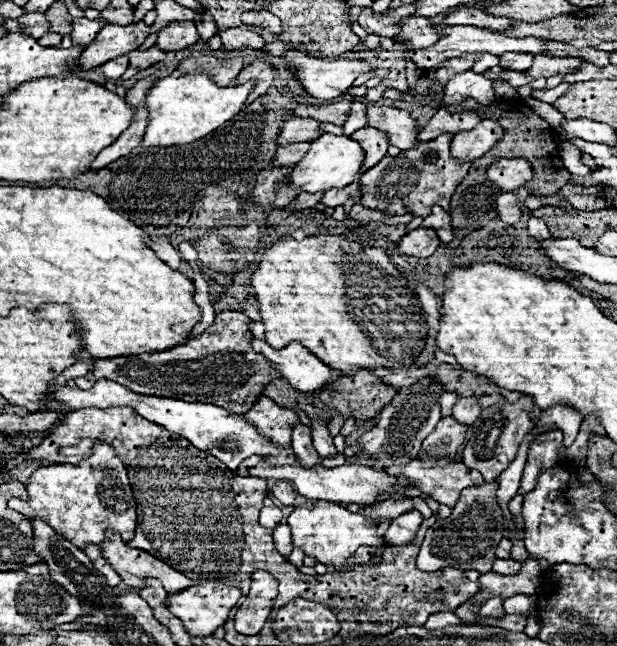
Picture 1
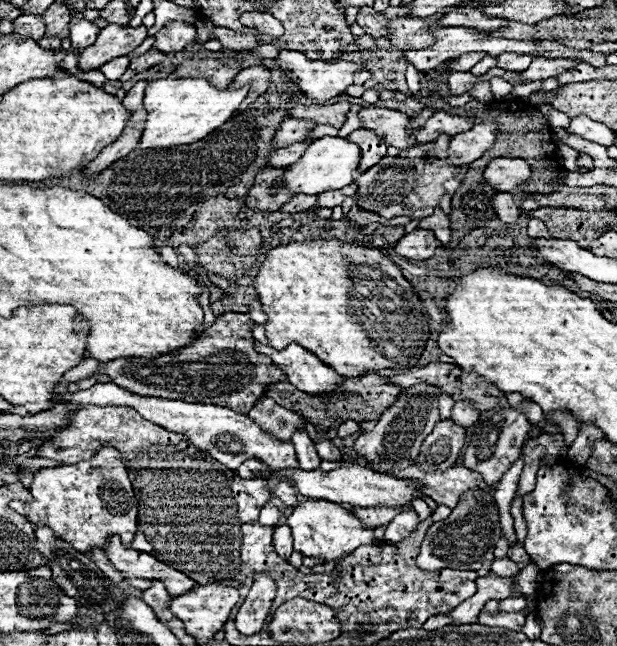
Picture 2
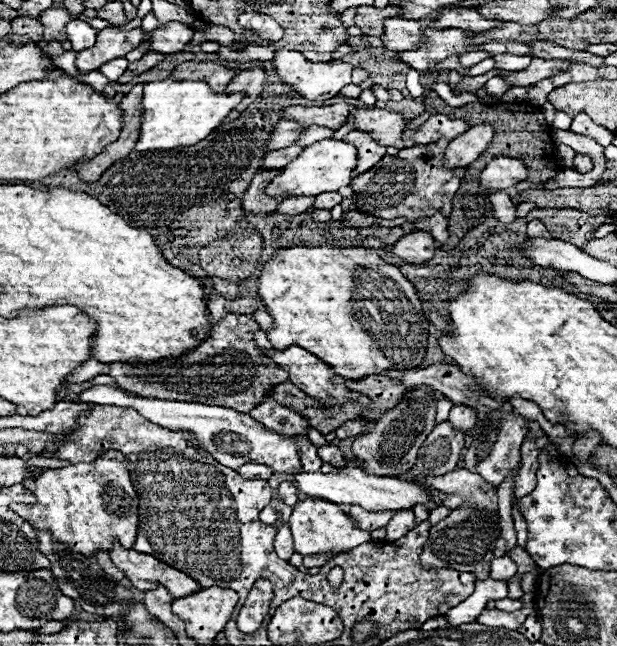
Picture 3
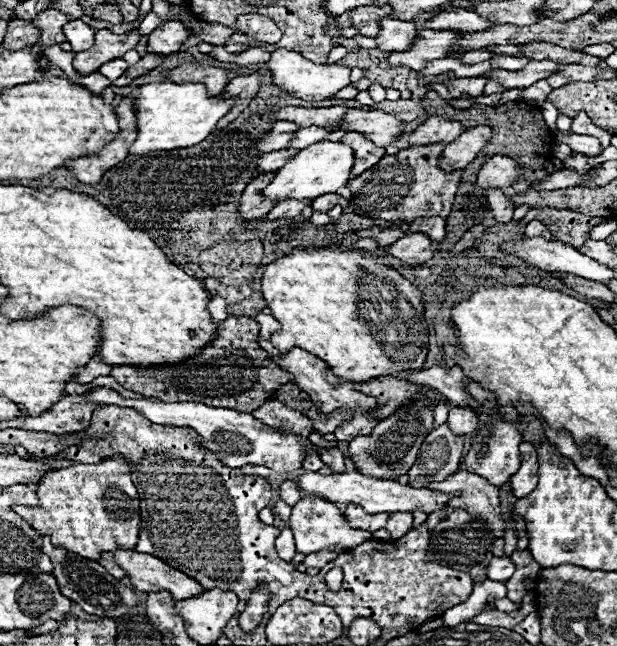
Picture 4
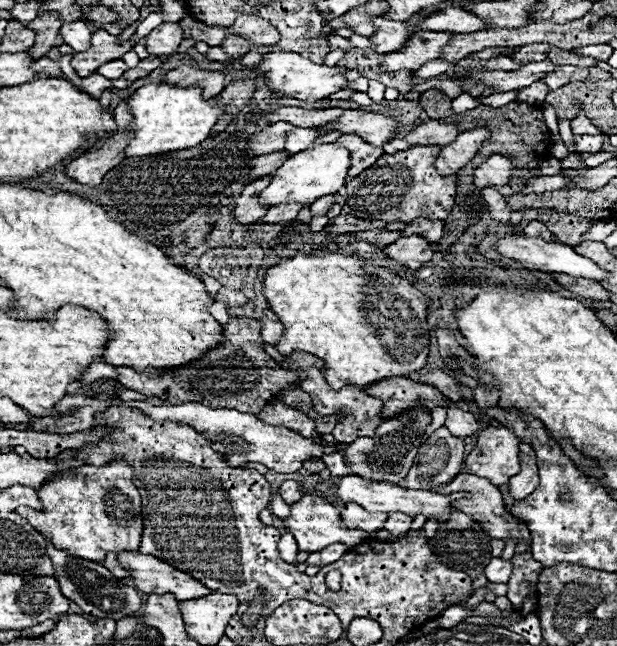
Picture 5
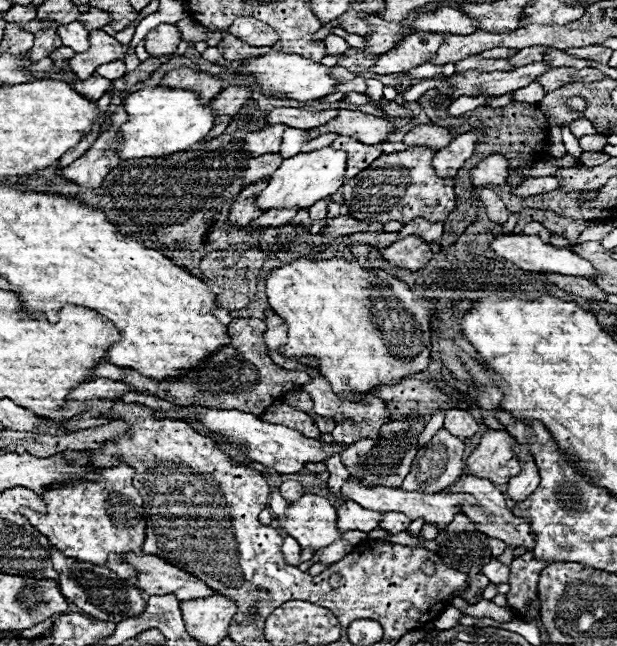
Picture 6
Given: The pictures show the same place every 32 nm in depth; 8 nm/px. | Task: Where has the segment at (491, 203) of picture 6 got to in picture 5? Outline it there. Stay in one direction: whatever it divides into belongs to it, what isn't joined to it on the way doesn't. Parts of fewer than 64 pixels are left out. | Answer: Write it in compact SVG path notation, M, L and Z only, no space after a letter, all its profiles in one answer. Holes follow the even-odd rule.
M484 188L484 190L482 190L482 198L484 198L486 206L488 206L490 216L492 216L494 220L506 224L508 218L510 218L510 208L508 208L508 204L504 202L502 194L500 194L496 188Z

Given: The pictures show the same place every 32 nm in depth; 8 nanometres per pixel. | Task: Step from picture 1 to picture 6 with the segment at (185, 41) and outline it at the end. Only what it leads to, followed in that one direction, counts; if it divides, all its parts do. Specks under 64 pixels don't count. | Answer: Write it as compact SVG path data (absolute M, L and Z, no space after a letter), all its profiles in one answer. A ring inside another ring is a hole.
M160 24L148 32L144 38L144 48L150 56L168 56L176 52L180 42L180 32L174 24Z

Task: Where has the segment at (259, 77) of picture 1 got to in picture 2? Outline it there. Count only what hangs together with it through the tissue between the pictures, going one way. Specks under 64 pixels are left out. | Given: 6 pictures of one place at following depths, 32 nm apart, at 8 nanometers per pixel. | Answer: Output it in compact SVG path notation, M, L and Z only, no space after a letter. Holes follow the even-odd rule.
M252 66L252 68L240 70L238 76L234 78L234 82L230 82L230 86L228 86L230 90L238 90L238 88L248 86L248 96L240 104L238 112L244 110L248 104L252 104L260 94L264 94L268 84L270 84L270 70L266 70L264 66Z

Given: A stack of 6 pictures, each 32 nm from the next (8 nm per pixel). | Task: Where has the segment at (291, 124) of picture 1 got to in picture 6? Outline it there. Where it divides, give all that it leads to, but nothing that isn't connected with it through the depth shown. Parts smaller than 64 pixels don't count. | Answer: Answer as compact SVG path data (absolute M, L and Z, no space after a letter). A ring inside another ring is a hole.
M266 126L262 132L250 132L244 136L244 150L250 156L260 156L264 152L278 152L282 144L282 132L288 126Z

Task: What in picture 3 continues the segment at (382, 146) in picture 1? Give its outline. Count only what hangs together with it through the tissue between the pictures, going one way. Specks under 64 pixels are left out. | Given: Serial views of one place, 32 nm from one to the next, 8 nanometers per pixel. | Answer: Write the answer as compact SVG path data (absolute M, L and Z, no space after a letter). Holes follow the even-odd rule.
M352 130L350 134L346 134L342 140L348 140L348 144L356 144L356 150L360 152L360 160L356 164L356 176L360 172L366 172L368 168L372 168L374 164L378 164L384 154L386 154L386 148L384 146L378 146L368 132L358 132L358 130Z

